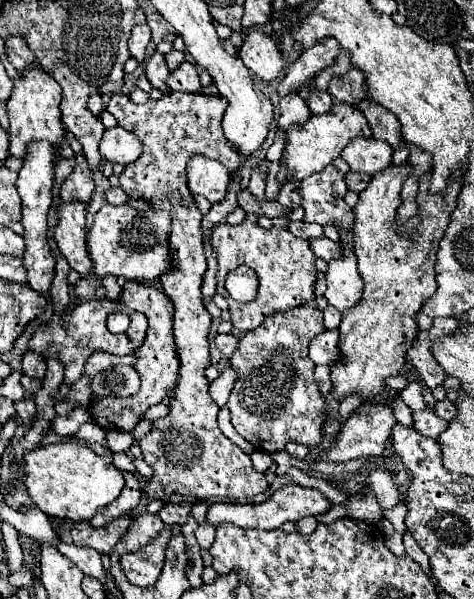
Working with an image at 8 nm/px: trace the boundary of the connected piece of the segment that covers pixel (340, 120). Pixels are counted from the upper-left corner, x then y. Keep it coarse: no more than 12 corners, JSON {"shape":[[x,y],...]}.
{"shape":[[359,109],[329,113],[287,129],[287,179],[323,171],[355,137],[371,137]]}

